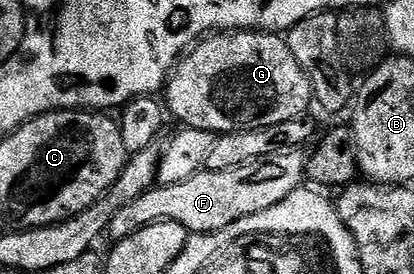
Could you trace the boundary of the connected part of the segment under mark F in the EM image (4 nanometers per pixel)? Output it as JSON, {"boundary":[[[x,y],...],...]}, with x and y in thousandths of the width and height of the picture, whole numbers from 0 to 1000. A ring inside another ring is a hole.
{"boundary":[[[722,551],[589,599],[565,620],[495,620],[469,635],[469,650],[449,664],[379,668],[333,708],[324,737],[304,737],[304,752],[295,752],[295,766],[266,796],[258,858],[271,861],[273,880],[302,876],[314,869],[314,854],[333,854],[333,839],[394,803],[430,810],[457,854],[524,847],[577,803],[599,807],[604,781],[623,781],[623,766],[652,766],[652,752],[671,752],[681,723],[727,682],[737,657],[739,569],[732,551]]]}

